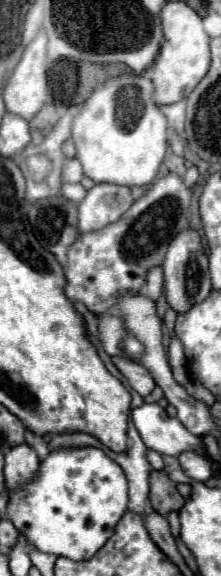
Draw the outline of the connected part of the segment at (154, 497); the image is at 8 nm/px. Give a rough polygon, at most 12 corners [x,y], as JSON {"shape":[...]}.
{"shape":[[164,471],[150,475],[150,505],[156,513],[180,511],[184,497]]}

